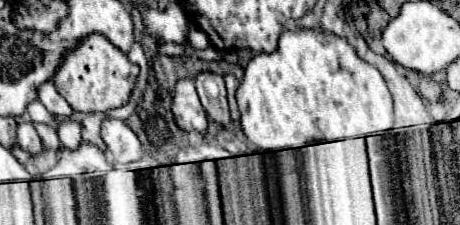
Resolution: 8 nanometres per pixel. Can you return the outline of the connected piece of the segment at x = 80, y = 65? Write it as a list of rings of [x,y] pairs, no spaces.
[[[92,33],[84,37],[74,49],[62,55],[60,67],[52,75],[52,83],[58,87],[58,93],[70,103],[74,111],[108,111],[120,107],[128,101],[130,91],[136,83],[138,67],[128,61],[128,57],[114,47],[104,35]]]

